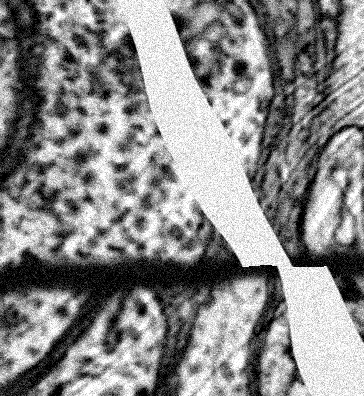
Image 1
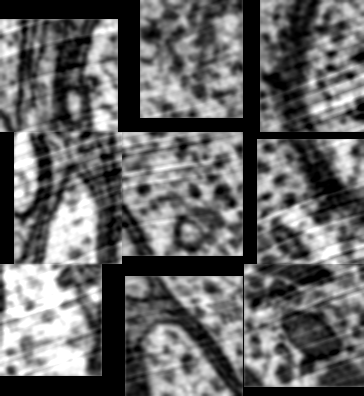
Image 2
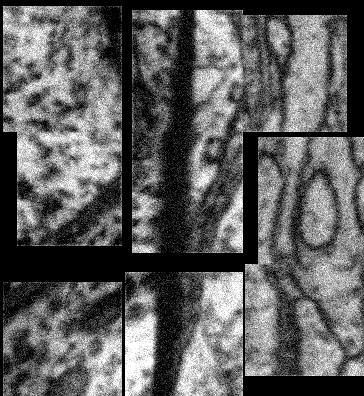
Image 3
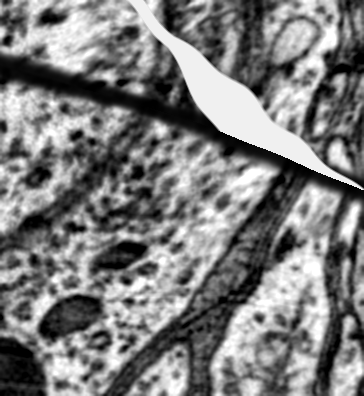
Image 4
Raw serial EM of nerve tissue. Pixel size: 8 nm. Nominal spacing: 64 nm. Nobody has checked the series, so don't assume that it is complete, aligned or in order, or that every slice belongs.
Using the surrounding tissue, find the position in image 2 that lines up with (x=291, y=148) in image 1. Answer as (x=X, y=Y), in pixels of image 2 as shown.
(x=54, y=129)

